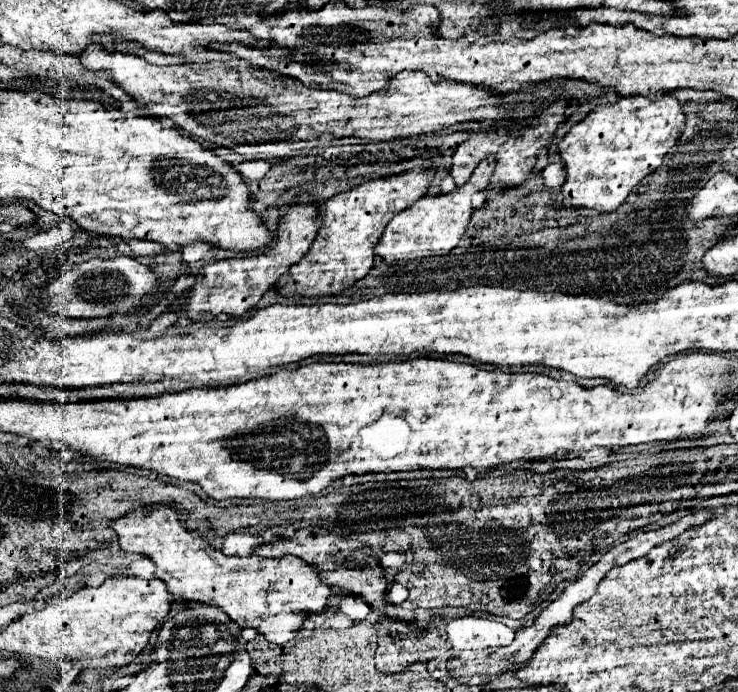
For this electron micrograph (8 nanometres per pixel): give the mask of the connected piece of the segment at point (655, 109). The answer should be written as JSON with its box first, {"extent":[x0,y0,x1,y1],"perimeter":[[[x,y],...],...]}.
{"extent":[558,95,684,213],"perimeter":[[[642,95],[618,97],[614,103],[596,107],[558,145],[566,167],[566,181],[560,189],[564,207],[588,207],[598,213],[616,211],[630,191],[662,165],[664,155],[684,131],[684,119],[680,103],[670,95],[660,95],[656,101]]]}

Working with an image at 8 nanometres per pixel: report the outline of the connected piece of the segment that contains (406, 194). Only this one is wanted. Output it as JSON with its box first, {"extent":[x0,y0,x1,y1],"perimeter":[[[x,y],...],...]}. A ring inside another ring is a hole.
{"extent":[276,169,436,297],"perimeter":[[[414,169],[396,177],[366,181],[356,189],[334,195],[320,209],[322,225],[308,255],[302,259],[302,263],[290,267],[290,273],[286,273],[278,281],[276,289],[284,295],[300,293],[304,297],[342,295],[344,291],[348,291],[358,279],[366,277],[368,271],[372,269],[374,247],[382,237],[386,223],[398,211],[404,211],[406,207],[410,207],[412,203],[416,203],[420,197],[426,195],[434,173],[436,173],[434,169],[428,171]]]}

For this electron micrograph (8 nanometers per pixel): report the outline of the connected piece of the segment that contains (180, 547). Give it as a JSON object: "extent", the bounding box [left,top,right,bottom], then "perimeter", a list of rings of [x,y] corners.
{"extent":[110,505,332,645],"perimeter":[[[140,505],[128,515],[112,521],[110,527],[116,531],[122,551],[140,553],[152,559],[152,563],[156,565],[156,577],[162,579],[174,595],[178,595],[184,601],[198,601],[198,603],[220,607],[242,629],[252,627],[274,645],[286,645],[288,641],[292,641],[294,633],[302,629],[302,621],[308,615],[320,613],[330,605],[332,589],[320,579],[320,573],[314,565],[308,565],[294,555],[228,557],[222,551],[204,545],[204,539],[200,535],[186,535],[186,529],[182,527],[178,513],[168,505]]]}

